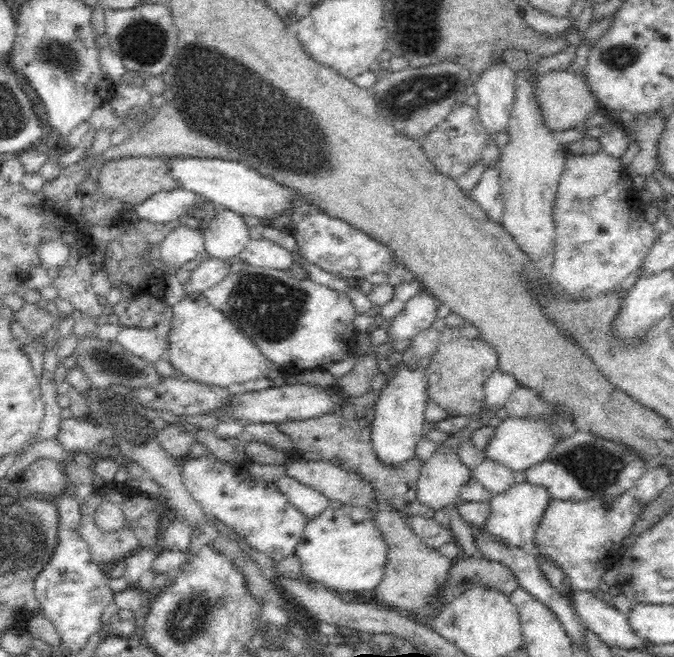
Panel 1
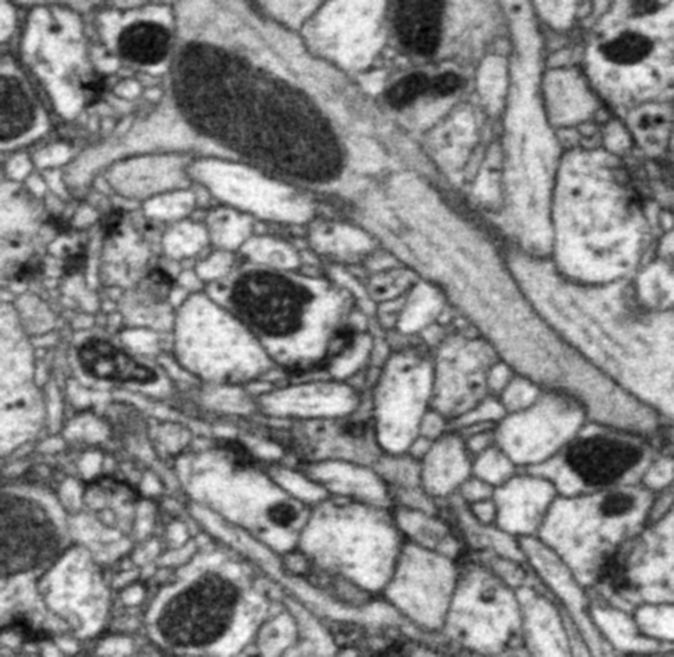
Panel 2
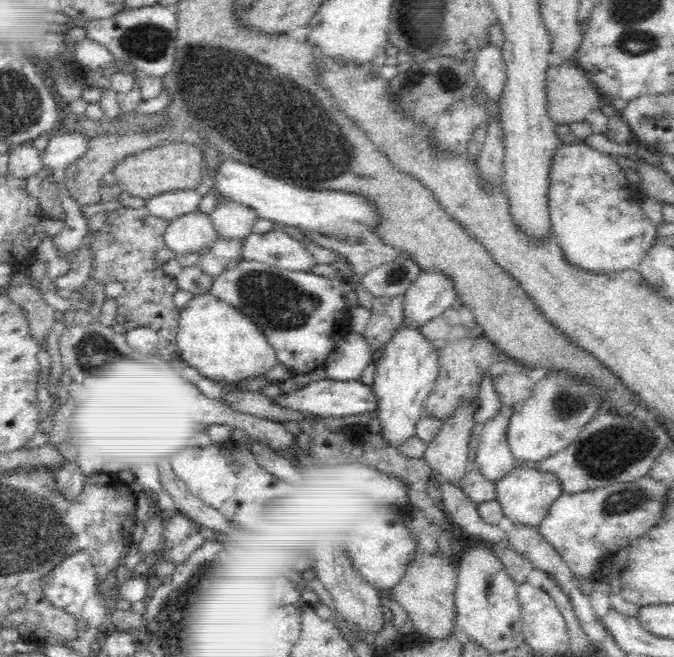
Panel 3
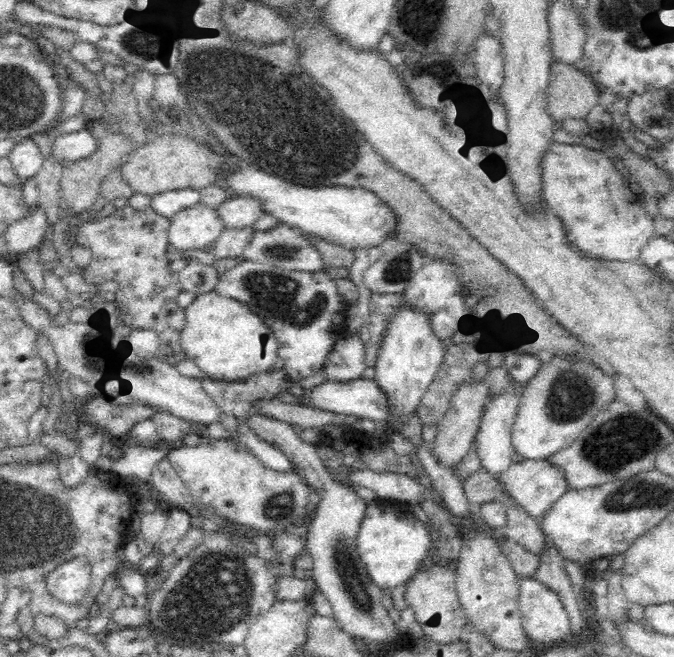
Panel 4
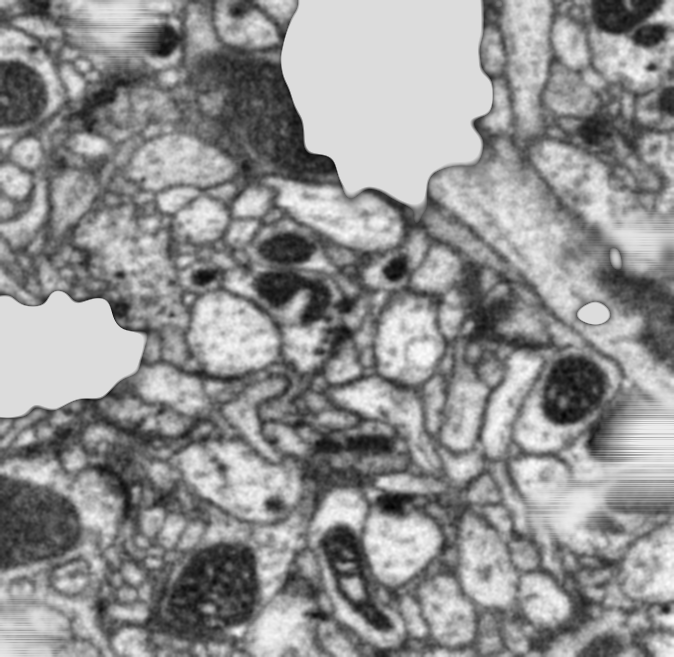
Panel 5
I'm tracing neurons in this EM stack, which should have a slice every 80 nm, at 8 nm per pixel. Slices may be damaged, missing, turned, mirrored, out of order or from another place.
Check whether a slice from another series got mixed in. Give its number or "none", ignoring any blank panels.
none

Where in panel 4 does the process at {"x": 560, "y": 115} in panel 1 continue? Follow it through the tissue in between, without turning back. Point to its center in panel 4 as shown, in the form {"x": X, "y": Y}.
{"x": 572, "y": 95}

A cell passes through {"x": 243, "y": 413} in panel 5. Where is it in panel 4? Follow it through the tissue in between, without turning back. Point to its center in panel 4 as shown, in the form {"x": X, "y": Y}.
{"x": 274, "y": 459}

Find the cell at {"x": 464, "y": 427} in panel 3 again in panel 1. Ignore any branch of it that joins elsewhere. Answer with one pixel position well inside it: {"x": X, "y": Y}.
{"x": 442, "y": 477}

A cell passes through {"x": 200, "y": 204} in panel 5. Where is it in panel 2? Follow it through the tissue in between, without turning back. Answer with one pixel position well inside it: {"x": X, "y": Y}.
{"x": 183, "y": 240}

